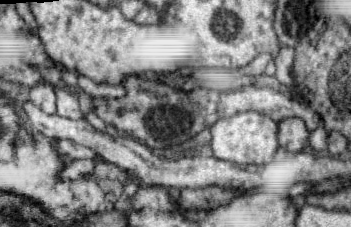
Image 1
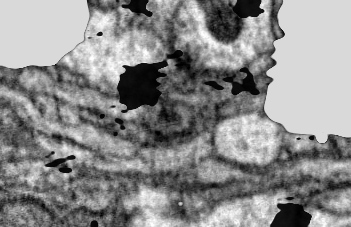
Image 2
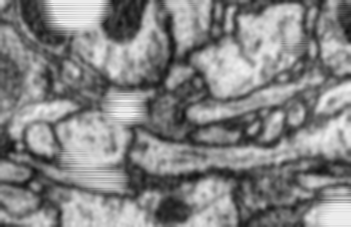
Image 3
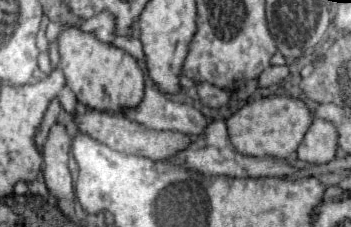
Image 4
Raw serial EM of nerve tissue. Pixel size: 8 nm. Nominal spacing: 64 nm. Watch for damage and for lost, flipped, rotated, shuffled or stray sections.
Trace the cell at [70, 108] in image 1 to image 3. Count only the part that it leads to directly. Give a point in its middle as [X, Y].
[271, 129]

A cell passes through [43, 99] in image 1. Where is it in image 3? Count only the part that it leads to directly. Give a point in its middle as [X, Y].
[295, 117]

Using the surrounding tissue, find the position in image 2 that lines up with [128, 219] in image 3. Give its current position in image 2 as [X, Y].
[225, 217]

